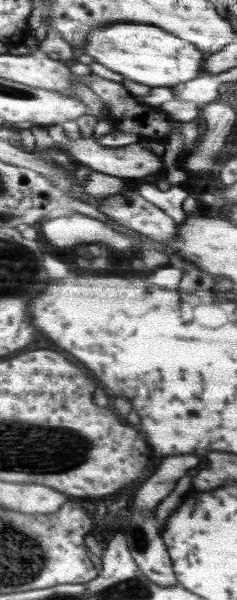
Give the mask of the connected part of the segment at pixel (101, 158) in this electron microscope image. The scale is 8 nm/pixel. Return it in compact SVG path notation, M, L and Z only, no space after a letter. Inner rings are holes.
M52 124L48 127L49 137L55 142L55 146L62 148L68 155L71 155L78 163L91 168L91 170L111 175L117 178L123 178L125 180L145 178L146 176L153 175L156 172L162 171L164 167L161 167L162 157L159 157L153 150L147 149L137 144L127 145L127 147L119 147L114 149L113 147L103 147L99 145L95 138L91 139L75 139L72 141L67 138L67 135L63 132L60 124Z

